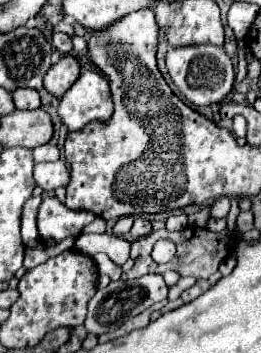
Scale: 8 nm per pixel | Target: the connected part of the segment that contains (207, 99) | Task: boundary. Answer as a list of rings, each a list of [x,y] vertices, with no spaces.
[[[185,45],[185,47],[171,47],[167,53],[167,69],[175,83],[175,87],[181,91],[181,95],[195,107],[221,103],[231,89],[235,81],[233,65],[229,55],[223,47],[215,45]]]

